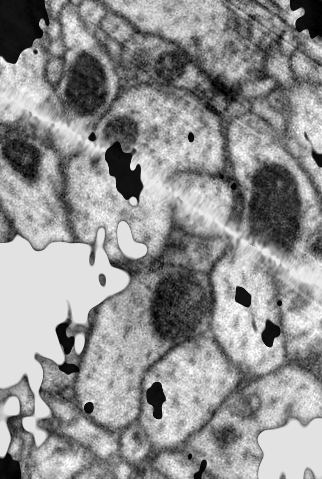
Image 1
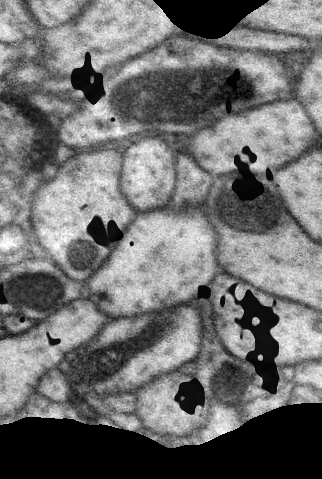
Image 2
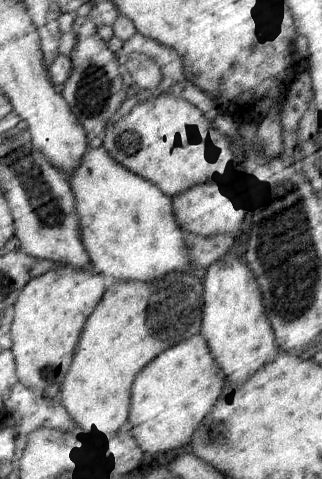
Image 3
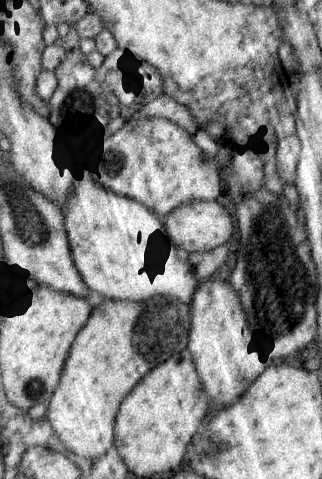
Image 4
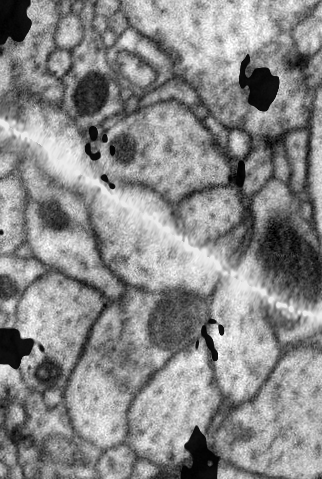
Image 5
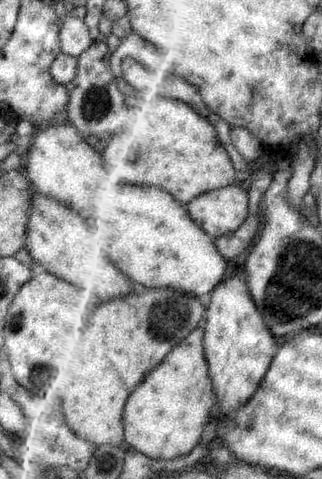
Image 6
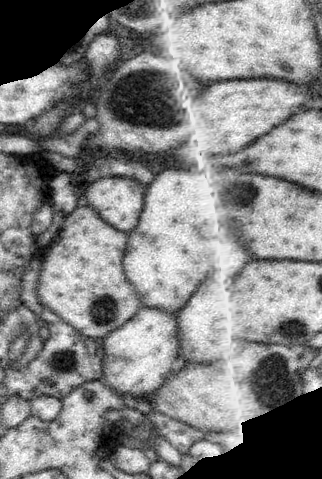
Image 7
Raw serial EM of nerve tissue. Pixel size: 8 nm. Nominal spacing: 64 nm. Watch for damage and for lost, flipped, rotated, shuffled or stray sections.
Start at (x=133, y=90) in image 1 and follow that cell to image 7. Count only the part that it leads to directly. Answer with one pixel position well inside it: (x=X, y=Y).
(x=82, y=279)

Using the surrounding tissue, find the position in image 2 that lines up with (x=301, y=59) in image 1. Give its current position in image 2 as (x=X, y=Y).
(x=2, y=76)

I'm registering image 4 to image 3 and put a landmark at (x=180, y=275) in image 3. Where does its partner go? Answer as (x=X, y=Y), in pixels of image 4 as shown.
(x=166, y=290)

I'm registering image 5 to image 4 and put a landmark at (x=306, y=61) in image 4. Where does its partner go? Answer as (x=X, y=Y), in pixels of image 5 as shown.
(x=319, y=46)

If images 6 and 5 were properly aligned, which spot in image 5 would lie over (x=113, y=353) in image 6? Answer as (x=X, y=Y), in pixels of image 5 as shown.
(x=117, y=360)

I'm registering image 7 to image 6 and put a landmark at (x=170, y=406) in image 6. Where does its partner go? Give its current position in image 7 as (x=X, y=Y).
(x=311, y=152)

